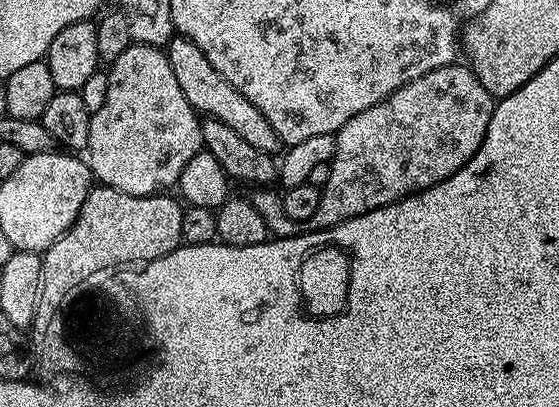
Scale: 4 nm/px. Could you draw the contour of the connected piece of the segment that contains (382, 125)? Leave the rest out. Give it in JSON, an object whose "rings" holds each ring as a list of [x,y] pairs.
{"rings":[[[463,63],[437,67],[409,83],[381,103],[353,115],[337,134],[337,152],[331,162],[329,183],[321,192],[321,207],[305,222],[308,230],[331,229],[354,217],[377,211],[389,203],[410,197],[451,177],[481,147],[489,119],[495,110],[492,97],[477,79],[477,75]]]}

